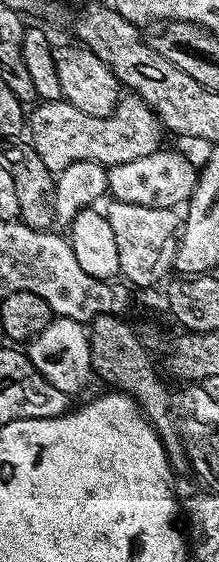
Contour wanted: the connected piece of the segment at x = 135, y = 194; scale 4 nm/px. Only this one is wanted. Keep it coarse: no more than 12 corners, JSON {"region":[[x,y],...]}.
{"region":[[156,153],[108,169],[111,200],[180,207],[197,166],[184,153]]}

